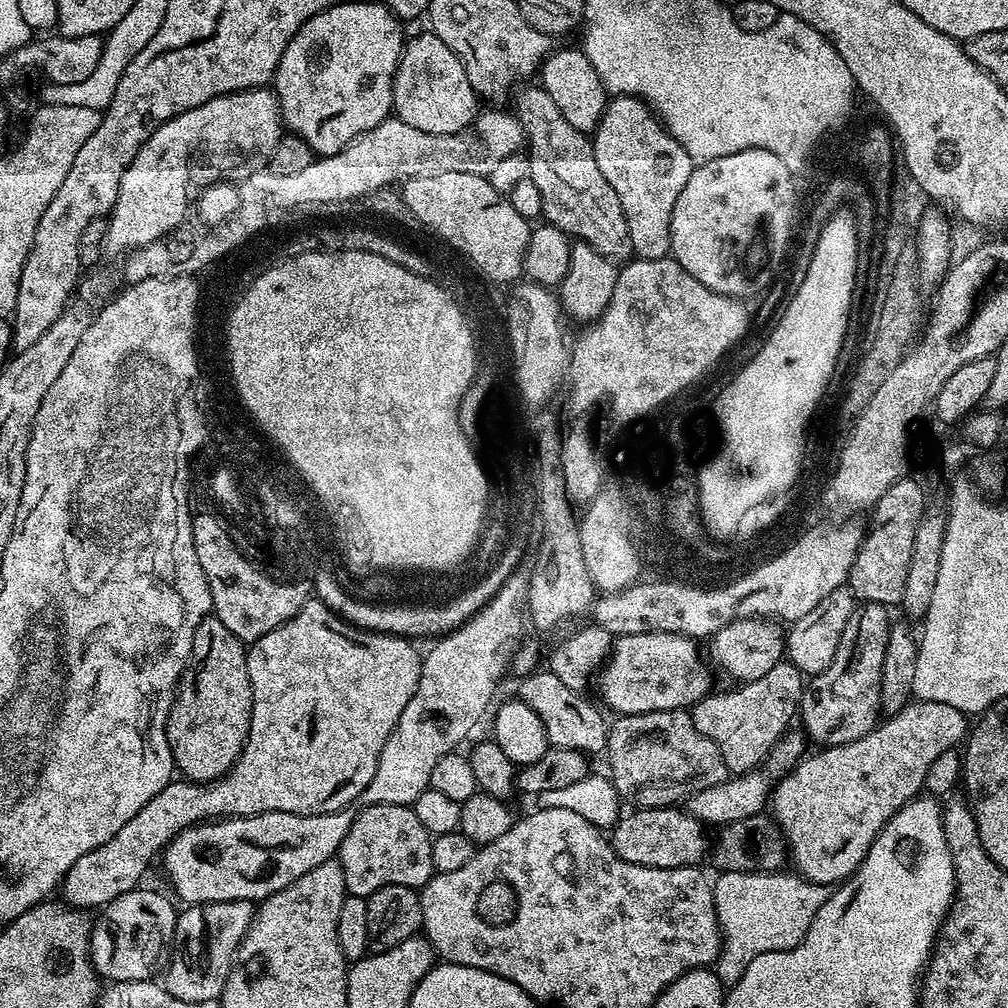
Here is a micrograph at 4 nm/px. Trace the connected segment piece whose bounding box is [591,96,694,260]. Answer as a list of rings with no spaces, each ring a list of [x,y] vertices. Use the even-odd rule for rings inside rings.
[[[636,96],[609,99],[591,141],[598,170],[614,186],[618,202],[622,202],[632,256],[641,260],[665,259],[672,251],[670,218],[674,202],[678,202],[678,194],[682,194],[694,167],[690,154],[668,133],[660,117]]]

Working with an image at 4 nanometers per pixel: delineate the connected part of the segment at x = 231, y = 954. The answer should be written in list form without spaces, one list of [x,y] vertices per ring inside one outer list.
[[[251,900],[222,904],[218,911],[212,906],[185,907],[176,918],[175,940],[170,948],[166,971],[163,973],[163,988],[174,994],[174,998],[182,998],[182,1002],[194,1002],[198,1006],[204,1006],[211,1000],[212,1003],[219,1001],[234,967],[240,939],[256,919],[256,910],[257,905]]]

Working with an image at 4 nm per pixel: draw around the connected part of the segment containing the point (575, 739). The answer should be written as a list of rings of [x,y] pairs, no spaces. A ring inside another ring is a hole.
[[[533,670],[523,677],[520,684],[519,699],[530,706],[542,718],[548,732],[548,742],[553,748],[570,748],[585,754],[603,753],[608,746],[609,725],[604,724],[604,716],[579,692],[570,690],[551,670]]]

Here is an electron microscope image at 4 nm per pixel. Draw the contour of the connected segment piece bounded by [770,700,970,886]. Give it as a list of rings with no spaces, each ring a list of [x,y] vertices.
[[[916,700],[907,704],[898,714],[887,717],[883,723],[854,742],[850,742],[849,744],[833,744],[825,747],[823,750],[817,751],[820,752],[817,756],[811,756],[811,754],[805,755],[788,775],[780,777],[770,797],[770,808],[773,808],[771,811],[774,813],[774,819],[782,829],[785,841],[790,845],[790,860],[791,863],[796,863],[795,871],[803,876],[805,880],[813,880],[819,884],[829,886],[836,886],[847,880],[855,872],[857,866],[866,858],[870,846],[876,841],[877,834],[883,830],[889,818],[900,808],[905,808],[911,800],[917,799],[921,795],[924,783],[926,782],[926,770],[930,770],[930,765],[933,764],[934,758],[938,758],[938,754],[942,754],[942,750],[956,748],[959,745],[959,740],[961,739],[961,743],[965,739],[966,733],[970,728],[970,720],[969,724],[968,720],[969,717],[965,713],[954,710],[954,706],[946,706],[946,702]]]

